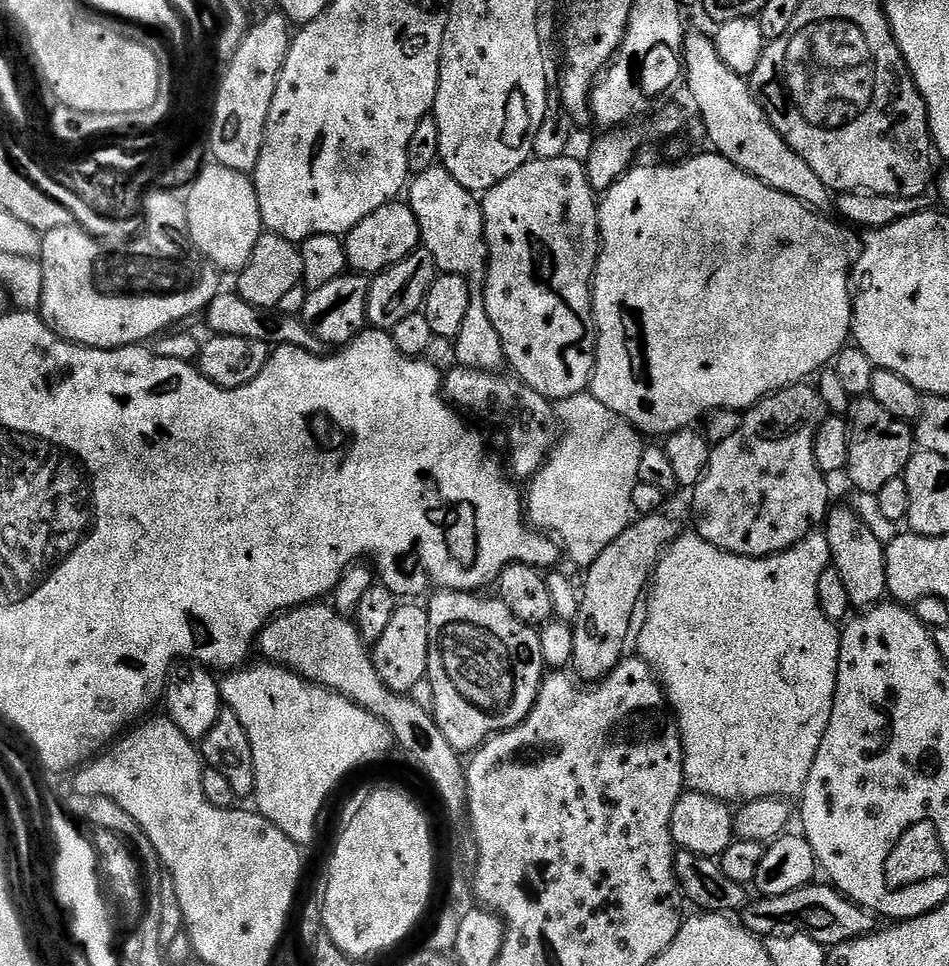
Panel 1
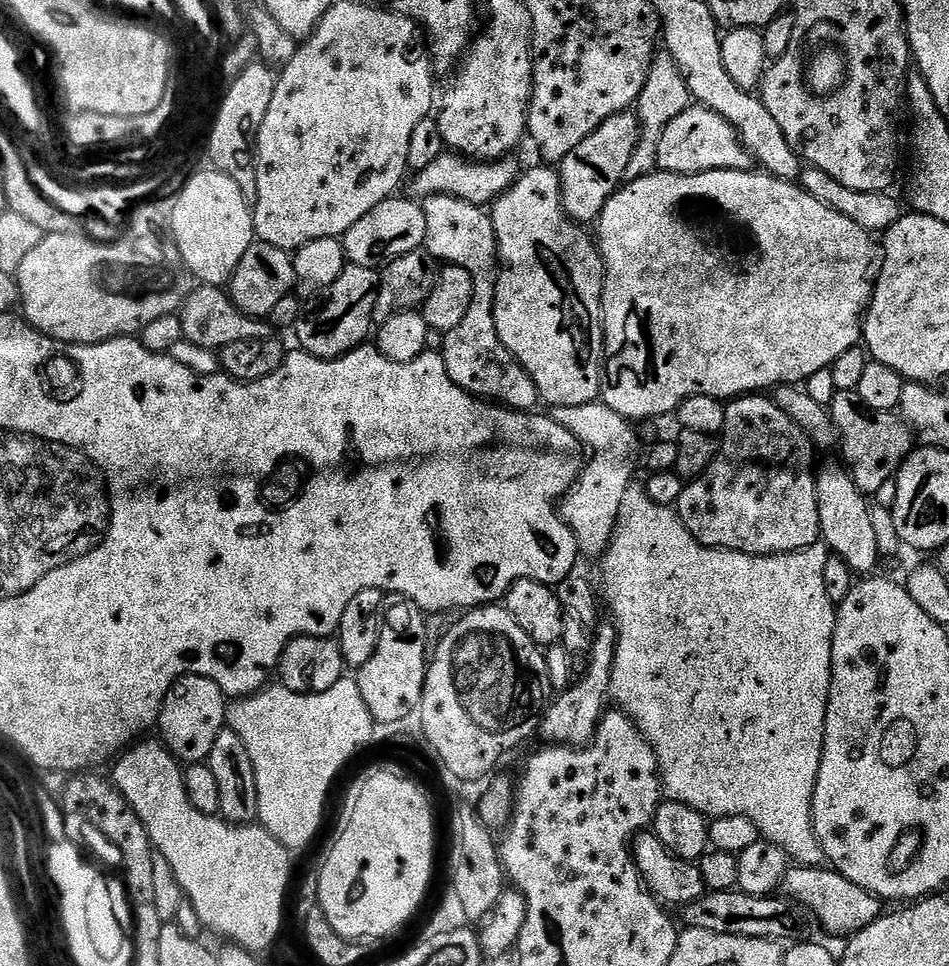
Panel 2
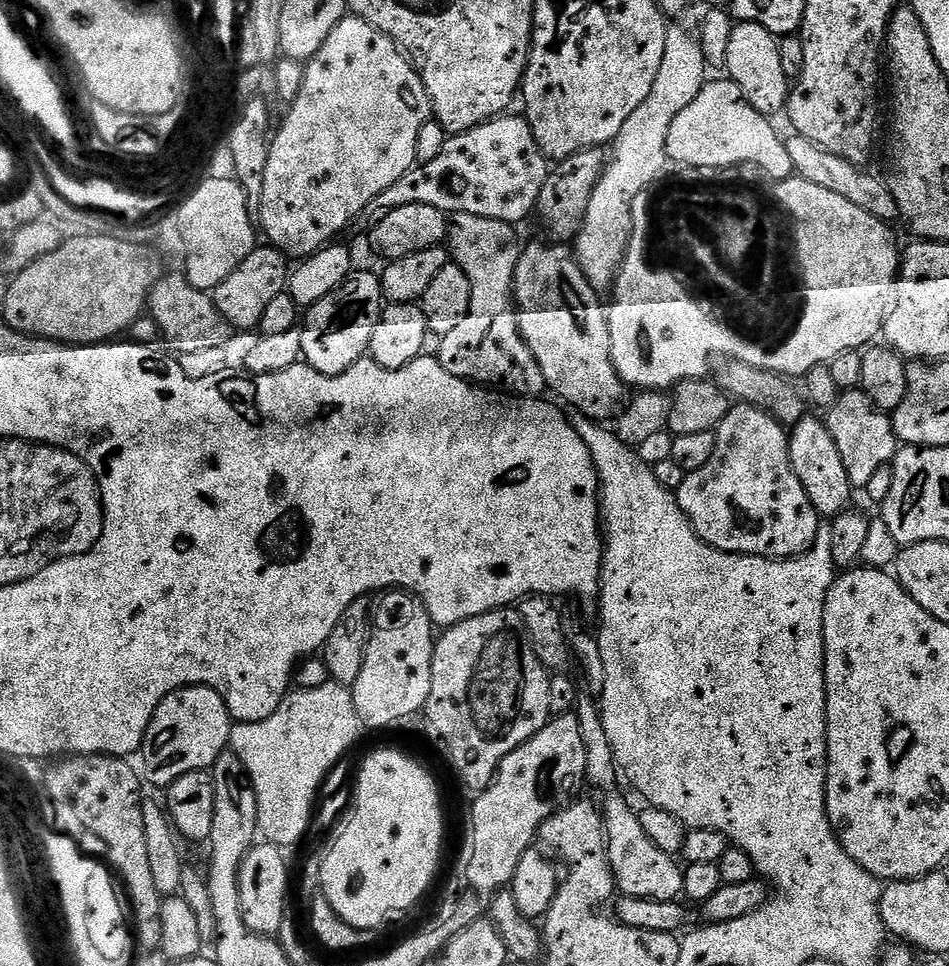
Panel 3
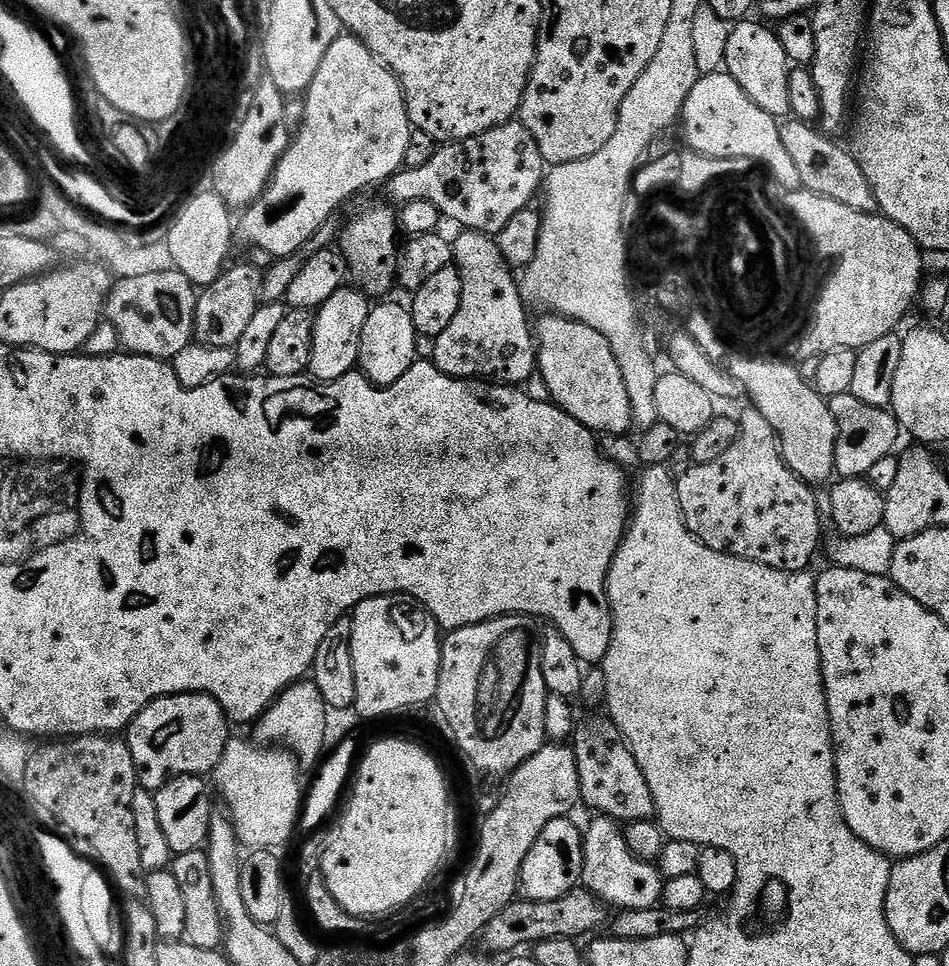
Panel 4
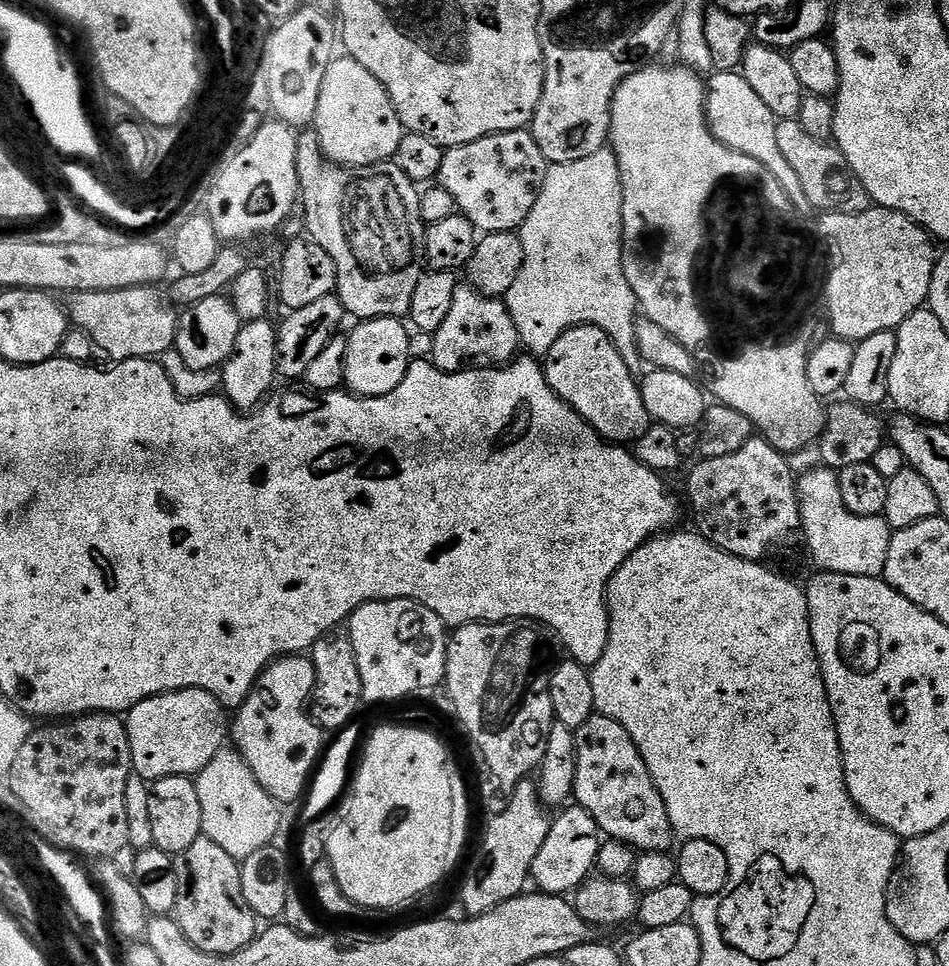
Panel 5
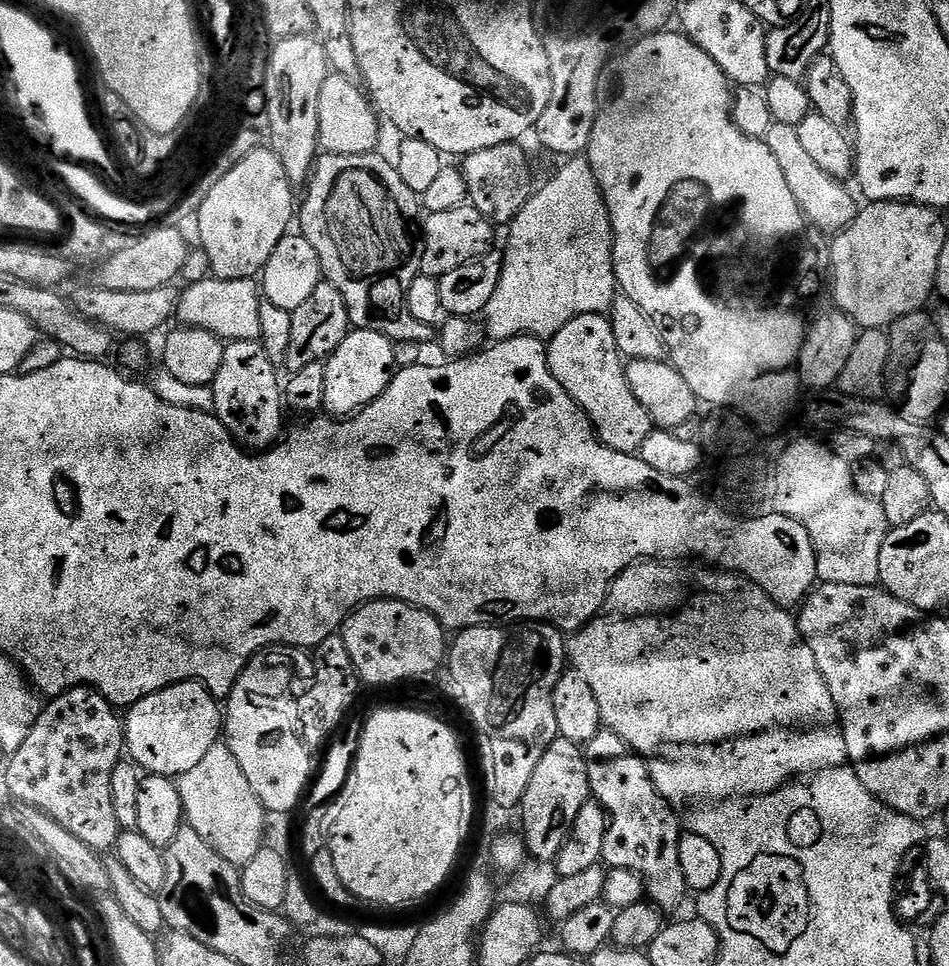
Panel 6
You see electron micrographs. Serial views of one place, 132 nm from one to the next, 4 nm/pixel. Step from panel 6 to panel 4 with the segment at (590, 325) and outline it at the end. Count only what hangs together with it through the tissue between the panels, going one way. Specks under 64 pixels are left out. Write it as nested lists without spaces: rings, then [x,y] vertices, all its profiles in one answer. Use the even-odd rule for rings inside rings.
[[[544,314],[541,317],[541,320],[535,321],[534,324],[536,363],[539,379],[544,379],[551,403],[566,414],[570,414],[578,422],[582,422],[582,426],[586,426],[593,434],[605,432],[608,436],[620,436],[623,432],[633,431],[626,382],[622,382],[622,370],[618,370],[618,358],[614,358],[614,350],[610,350],[610,342],[606,342],[606,338],[598,334],[598,330],[590,330],[590,326],[577,320],[567,320],[565,316],[555,314]]]

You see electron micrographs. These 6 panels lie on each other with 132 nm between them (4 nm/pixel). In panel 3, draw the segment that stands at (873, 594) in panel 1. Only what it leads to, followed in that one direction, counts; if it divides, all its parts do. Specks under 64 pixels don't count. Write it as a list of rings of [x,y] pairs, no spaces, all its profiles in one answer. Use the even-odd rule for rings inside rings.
[[[808,414],[799,420],[791,429],[788,449],[794,474],[798,474],[798,482],[802,482],[806,498],[810,498],[821,518],[839,516],[851,505],[848,503],[852,500],[854,489],[846,474],[846,466],[842,466],[842,454],[838,454],[838,446],[834,446],[834,438],[823,419],[815,420],[812,414]]]

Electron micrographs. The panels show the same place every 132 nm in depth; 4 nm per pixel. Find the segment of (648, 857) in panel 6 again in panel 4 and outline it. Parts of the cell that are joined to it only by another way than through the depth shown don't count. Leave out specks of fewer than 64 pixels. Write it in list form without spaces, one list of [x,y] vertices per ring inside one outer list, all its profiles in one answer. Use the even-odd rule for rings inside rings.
[[[604,714],[592,716],[589,720],[581,719],[570,737],[570,747],[578,766],[580,799],[593,808],[593,813],[617,822],[655,817],[656,807],[650,786],[646,786],[646,778],[642,770],[638,770],[638,762],[630,746],[612,719]]]

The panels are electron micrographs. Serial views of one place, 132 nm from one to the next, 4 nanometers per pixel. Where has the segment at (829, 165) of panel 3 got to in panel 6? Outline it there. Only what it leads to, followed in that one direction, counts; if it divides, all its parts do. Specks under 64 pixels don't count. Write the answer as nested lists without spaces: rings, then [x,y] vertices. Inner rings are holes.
[[[773,122],[762,139],[770,154],[774,154],[774,159],[778,161],[782,175],[786,177],[786,186],[790,186],[790,194],[794,194],[794,202],[798,202],[805,221],[811,227],[813,224],[820,232],[839,234],[846,226],[850,226],[850,222],[854,222],[858,203],[856,204],[857,197],[853,189],[851,187],[848,189],[846,186],[848,184],[843,179],[828,174],[809,157],[798,138],[797,128]]]

